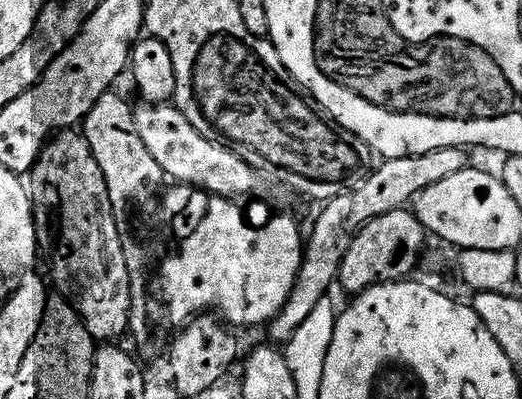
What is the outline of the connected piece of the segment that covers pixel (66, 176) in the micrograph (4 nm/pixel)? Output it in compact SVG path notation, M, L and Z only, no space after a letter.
M64 131L48 141L29 174L32 215L35 217L36 239L42 256L51 264L51 277L60 294L71 302L87 326L91 340L115 343L131 324L130 275L126 270L121 244L121 230L115 225L111 212L105 175L94 158L93 151L82 132Z

